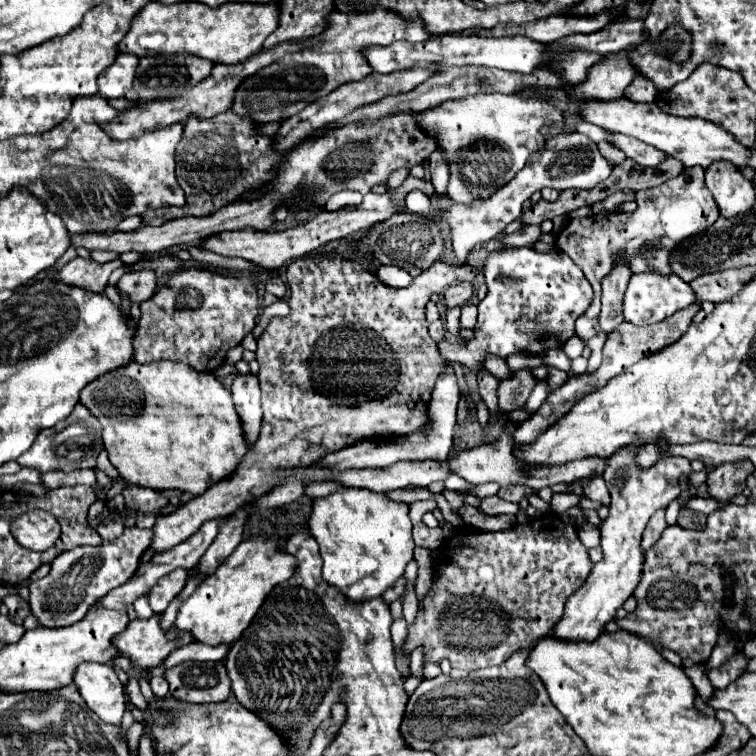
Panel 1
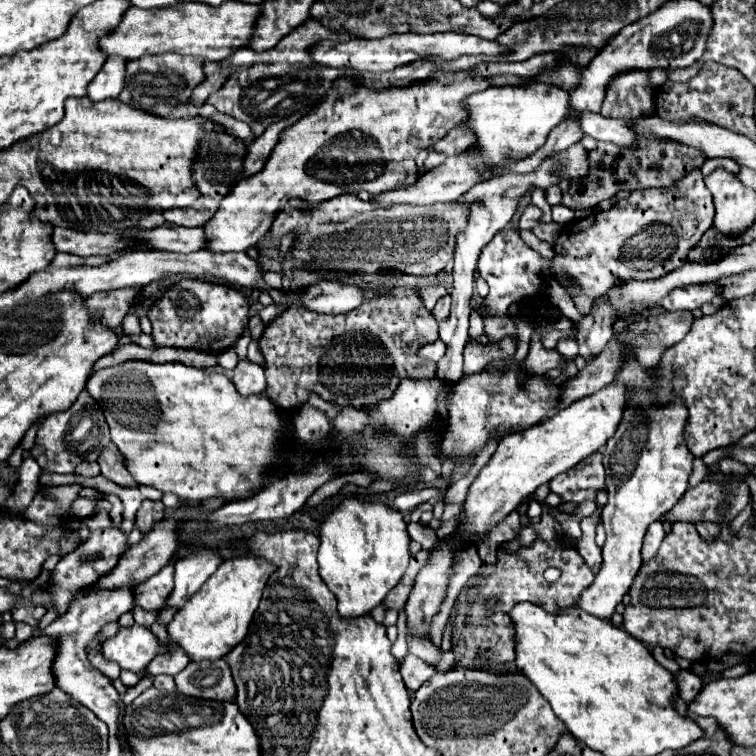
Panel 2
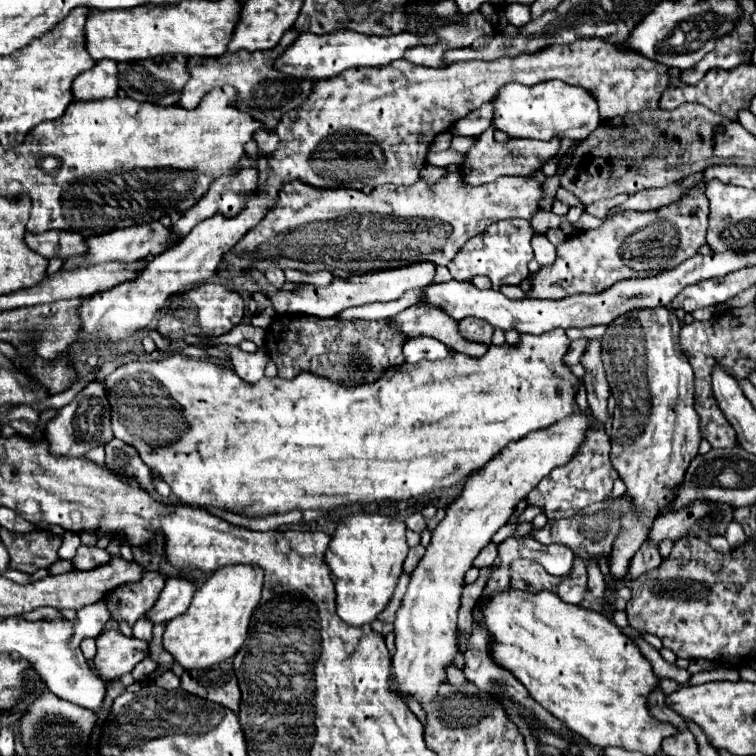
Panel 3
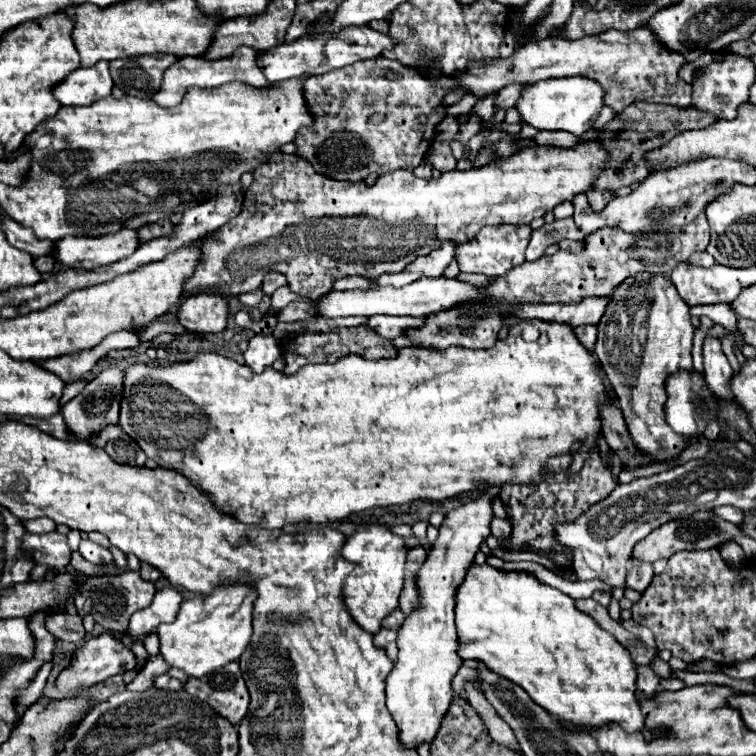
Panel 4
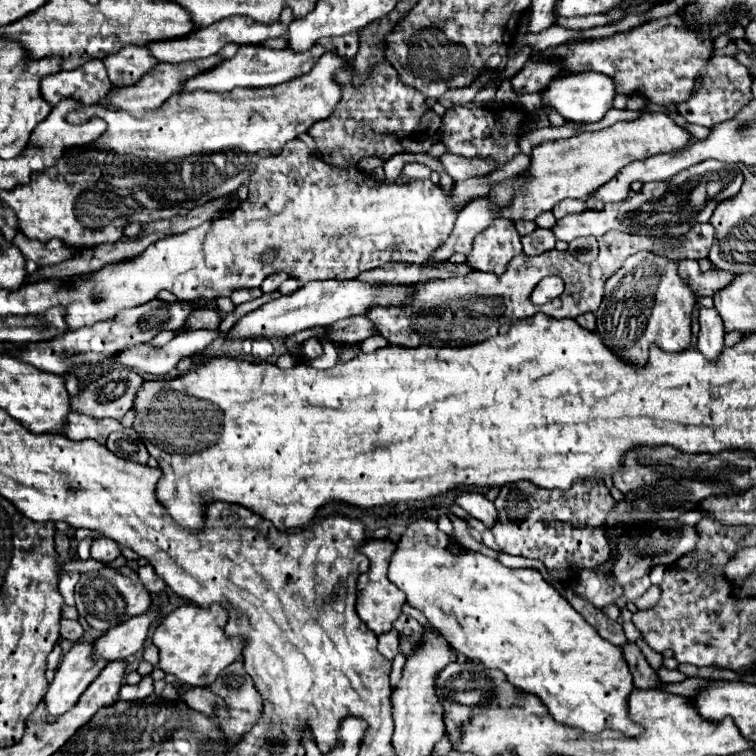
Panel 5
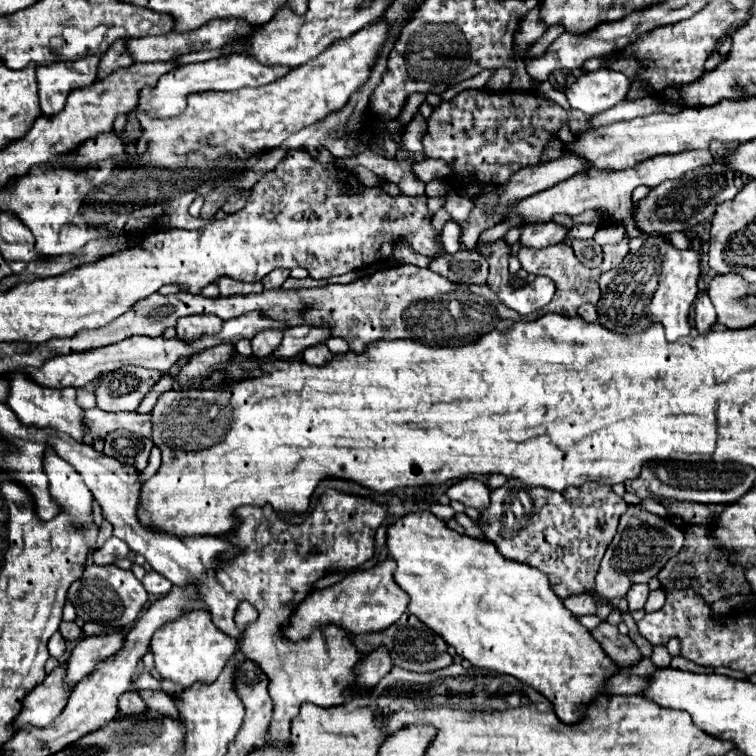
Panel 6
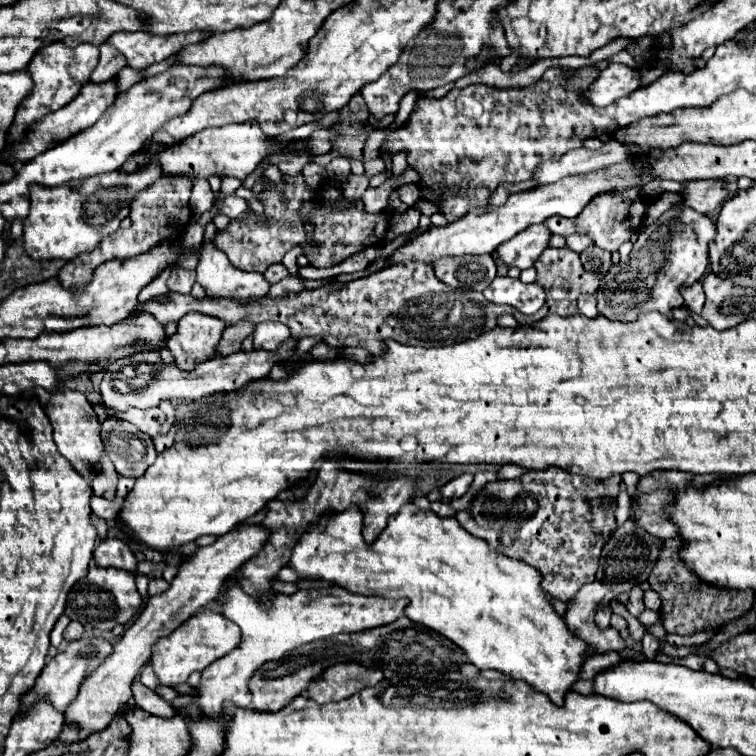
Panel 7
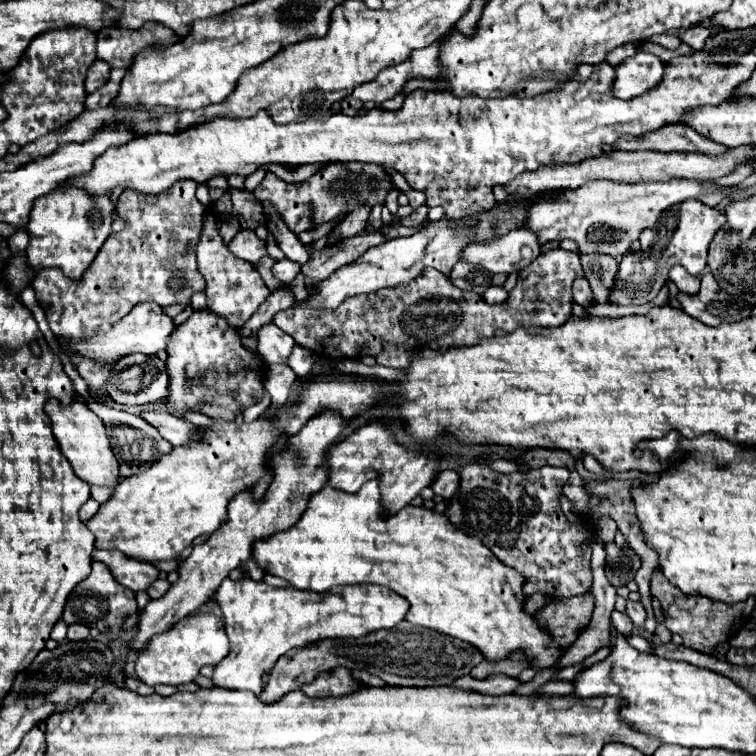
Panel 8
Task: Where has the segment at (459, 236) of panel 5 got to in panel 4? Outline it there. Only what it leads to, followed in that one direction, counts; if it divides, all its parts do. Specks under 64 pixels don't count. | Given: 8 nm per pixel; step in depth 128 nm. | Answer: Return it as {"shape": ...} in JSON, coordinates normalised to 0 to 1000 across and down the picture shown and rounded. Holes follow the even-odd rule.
{"shape":[[[587,320],[582,331],[571,331],[563,339],[553,339],[548,347],[540,349],[540,354],[534,354],[526,362],[503,362],[497,368],[492,368],[495,381],[505,381],[505,378],[537,378],[548,370],[556,370],[561,365],[571,368],[571,365],[585,365],[587,354],[601,344],[601,333],[603,333],[603,323],[598,320]]]}

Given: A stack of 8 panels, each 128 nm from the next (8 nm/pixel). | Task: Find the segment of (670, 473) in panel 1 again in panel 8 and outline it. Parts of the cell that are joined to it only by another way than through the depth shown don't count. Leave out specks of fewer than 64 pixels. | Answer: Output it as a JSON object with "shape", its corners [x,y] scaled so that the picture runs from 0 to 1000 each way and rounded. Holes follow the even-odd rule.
{"shape":[[[905,265],[886,278],[878,278],[870,296],[854,302],[847,310],[847,331],[841,331],[839,336],[828,336],[820,347],[804,399],[812,405],[862,399],[873,381],[881,378],[881,373],[886,370],[884,360],[894,349],[905,352],[915,365],[926,365],[926,360],[934,354],[937,323],[942,320],[958,291],[960,286],[955,280],[929,270],[926,265]]]}

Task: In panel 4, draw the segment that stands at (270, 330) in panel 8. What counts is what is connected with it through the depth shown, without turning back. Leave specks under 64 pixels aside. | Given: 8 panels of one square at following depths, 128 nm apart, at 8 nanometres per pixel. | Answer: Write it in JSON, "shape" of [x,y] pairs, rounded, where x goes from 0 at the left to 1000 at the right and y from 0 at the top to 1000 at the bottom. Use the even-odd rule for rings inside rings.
{"shape":[[[333,444],[328,463],[323,466],[323,481],[328,481],[333,492],[349,492],[349,487],[360,484],[370,471],[373,463],[362,444]]]}

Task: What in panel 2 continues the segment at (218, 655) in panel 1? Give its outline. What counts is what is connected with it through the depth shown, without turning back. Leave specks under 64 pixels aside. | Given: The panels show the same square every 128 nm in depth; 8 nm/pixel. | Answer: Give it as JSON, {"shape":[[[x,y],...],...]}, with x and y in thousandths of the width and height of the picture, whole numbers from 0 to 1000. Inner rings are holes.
{"shape":[[[233,857],[233,860],[228,860],[228,862],[220,862],[220,865],[206,868],[193,886],[196,886],[196,892],[201,892],[201,894],[206,894],[206,892],[233,894],[249,876],[251,876],[251,873],[249,873],[246,862],[243,862],[241,857]]]}

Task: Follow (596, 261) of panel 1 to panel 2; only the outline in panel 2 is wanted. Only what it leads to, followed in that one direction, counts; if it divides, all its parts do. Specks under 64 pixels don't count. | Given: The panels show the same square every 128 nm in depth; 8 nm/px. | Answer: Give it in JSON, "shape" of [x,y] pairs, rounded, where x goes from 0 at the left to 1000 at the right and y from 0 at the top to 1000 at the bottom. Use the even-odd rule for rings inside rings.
{"shape":[[[926,222],[910,228],[897,243],[884,249],[847,249],[820,265],[817,272],[802,280],[786,280],[786,286],[757,291],[757,302],[743,307],[735,320],[733,357],[751,357],[762,368],[762,381],[749,381],[759,394],[759,402],[770,415],[780,415],[783,402],[812,378],[815,370],[868,370],[892,360],[905,349],[910,331],[929,315],[929,310],[944,294],[942,257],[931,246]],[[897,310],[897,315],[894,315]],[[759,323],[759,328],[749,328]],[[749,331],[759,331],[751,336]]]}

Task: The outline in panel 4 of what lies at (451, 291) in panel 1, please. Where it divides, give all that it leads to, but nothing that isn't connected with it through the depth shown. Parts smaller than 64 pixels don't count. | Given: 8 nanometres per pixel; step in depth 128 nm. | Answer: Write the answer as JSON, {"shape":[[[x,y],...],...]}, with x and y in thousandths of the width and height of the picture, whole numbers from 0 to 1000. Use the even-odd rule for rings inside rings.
{"shape":[[[492,418],[487,431],[497,437],[508,447],[532,444],[537,437],[550,437],[561,431],[561,421],[542,421],[542,418]]]}

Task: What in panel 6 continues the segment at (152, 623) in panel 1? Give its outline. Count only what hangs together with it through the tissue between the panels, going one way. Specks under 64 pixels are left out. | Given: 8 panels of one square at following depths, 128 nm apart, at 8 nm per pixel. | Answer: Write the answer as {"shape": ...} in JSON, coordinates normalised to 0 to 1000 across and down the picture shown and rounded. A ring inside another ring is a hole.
{"shape":[[[87,876],[74,881],[61,899],[48,907],[32,926],[32,937],[21,952],[21,963],[32,958],[45,960],[63,960],[87,934],[90,921],[98,910],[98,905],[90,905],[87,897]]]}

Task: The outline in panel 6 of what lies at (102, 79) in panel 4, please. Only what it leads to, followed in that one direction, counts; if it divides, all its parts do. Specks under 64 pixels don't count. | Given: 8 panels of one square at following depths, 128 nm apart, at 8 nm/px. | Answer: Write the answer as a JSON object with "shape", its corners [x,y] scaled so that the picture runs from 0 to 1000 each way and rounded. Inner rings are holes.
{"shape":[[[114,74],[101,82],[74,82],[66,87],[50,87],[50,127],[58,153],[79,148],[95,119],[111,116],[127,106],[130,74]]]}

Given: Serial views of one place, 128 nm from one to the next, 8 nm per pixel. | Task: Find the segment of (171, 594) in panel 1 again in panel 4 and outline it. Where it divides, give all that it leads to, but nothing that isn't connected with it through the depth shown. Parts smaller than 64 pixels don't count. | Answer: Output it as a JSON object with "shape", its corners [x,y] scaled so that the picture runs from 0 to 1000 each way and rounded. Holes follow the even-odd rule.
{"shape":[[[161,757],[159,762],[124,762],[116,765],[106,783],[101,786],[101,810],[106,815],[122,812],[124,820],[138,828],[140,833],[151,836],[151,839],[164,839],[169,831],[169,820],[180,807],[188,807],[193,802],[201,799],[201,791],[206,786],[206,775],[201,770],[193,770],[185,765],[183,757]]]}

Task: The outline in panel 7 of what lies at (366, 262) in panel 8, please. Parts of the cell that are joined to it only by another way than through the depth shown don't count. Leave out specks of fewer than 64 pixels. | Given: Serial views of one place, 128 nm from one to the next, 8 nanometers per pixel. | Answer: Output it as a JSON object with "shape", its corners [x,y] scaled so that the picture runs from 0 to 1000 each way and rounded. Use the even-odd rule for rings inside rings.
{"shape":[[[823,214],[815,220],[804,220],[799,225],[751,233],[751,235],[738,238],[733,243],[722,243],[722,246],[712,246],[706,251],[675,257],[675,262],[664,272],[624,275],[624,280],[619,280],[616,286],[611,286],[603,294],[595,294],[587,302],[571,299],[566,307],[561,307],[558,312],[545,317],[542,323],[526,328],[519,336],[519,349],[529,349],[537,344],[556,344],[556,347],[571,349],[587,339],[653,333],[667,317],[675,317],[683,307],[690,307],[693,302],[698,302],[704,296],[717,296],[725,286],[762,288],[783,262],[788,262],[799,254],[828,254],[831,249],[844,249],[852,228],[857,228],[854,220]]]}

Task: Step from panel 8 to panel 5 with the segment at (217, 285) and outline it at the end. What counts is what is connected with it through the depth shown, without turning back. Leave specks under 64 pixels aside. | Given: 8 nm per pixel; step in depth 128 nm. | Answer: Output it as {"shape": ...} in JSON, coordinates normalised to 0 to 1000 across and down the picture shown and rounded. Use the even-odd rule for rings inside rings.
{"shape":[[[333,381],[333,384],[312,384],[307,386],[307,399],[315,405],[320,399],[328,399],[328,397],[336,397],[336,394],[344,394],[347,392],[347,384],[344,381]]]}

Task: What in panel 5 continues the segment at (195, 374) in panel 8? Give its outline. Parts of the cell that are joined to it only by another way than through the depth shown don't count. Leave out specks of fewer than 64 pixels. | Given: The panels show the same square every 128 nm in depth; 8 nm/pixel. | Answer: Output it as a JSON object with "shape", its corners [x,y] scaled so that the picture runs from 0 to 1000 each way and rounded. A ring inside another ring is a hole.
{"shape":[[[259,407],[259,413],[254,413],[254,418],[249,418],[246,423],[246,437],[262,437],[262,434],[278,434],[278,437],[288,437],[291,431],[291,415],[283,407]]]}

